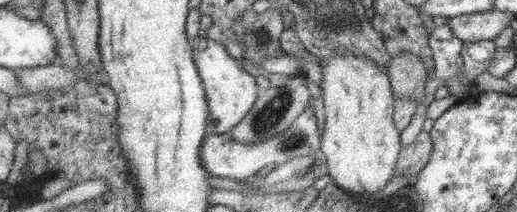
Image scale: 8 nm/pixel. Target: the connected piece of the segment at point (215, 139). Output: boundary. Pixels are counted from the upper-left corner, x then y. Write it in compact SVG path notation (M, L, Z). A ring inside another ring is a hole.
M309 108L303 112L299 119L280 136L275 136L268 142L259 142L258 144L244 144L238 142L231 134L208 134L208 140L201 148L201 159L205 167L213 173L213 176L221 178L235 178L237 180L249 180L253 178L267 166L274 168L283 165L291 160L307 155L314 155L322 150L324 134L321 134L319 118L315 108Z

